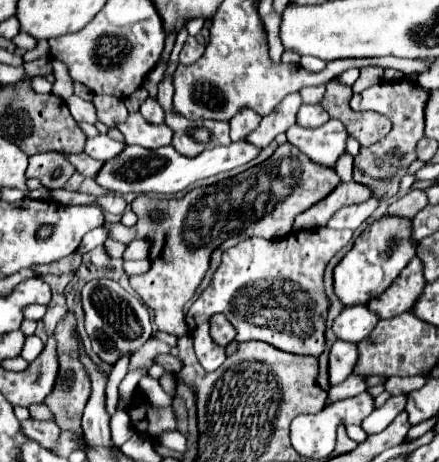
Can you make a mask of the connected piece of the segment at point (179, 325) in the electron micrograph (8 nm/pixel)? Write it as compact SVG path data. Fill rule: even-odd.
M285 143L279 145L271 159L263 161L261 165L255 165L233 179L193 189L181 199L137 195L135 213L139 215L139 221L133 227L125 227L121 223L105 227L111 239L125 241L125 244L137 237L151 241L151 269L145 275L130 277L130 285L143 303L155 311L155 325L159 331L181 337L187 333L183 305L201 285L205 271L209 269L211 253L227 237L237 237L245 229L245 237L279 239L291 231L299 213L325 199L339 183L341 179L333 167L321 167L303 155L295 145ZM151 211L161 211L165 219L159 223L151 221Z

